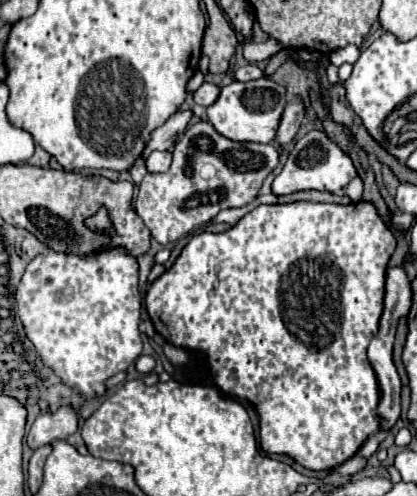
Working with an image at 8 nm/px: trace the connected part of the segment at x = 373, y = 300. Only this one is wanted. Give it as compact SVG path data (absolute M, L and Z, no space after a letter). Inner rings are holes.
M366 201L350 205L334 203L288 203L288 205L260 205L246 213L234 227L224 233L200 233L194 235L182 249L180 257L170 269L166 269L146 293L146 309L156 331L172 345L184 349L200 349L210 357L216 385L230 397L248 399L260 415L260 447L266 453L290 455L294 461L312 471L328 471L348 461L362 443L380 429L380 415L376 413L380 401L380 385L376 373L366 357L370 339L378 333L380 315L384 309L384 283L386 265L396 249L392 231L380 219L376 207Z

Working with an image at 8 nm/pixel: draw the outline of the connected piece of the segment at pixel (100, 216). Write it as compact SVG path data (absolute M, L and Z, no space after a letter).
M100 207L94 215L90 215L86 221L86 227L104 235L104 237L114 237L116 235L116 229L114 229L114 223L110 219L110 213L106 207Z

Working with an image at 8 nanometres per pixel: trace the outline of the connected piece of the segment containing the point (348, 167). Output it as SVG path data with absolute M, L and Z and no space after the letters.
M314 129L306 133L300 141L296 141L296 147L290 151L280 175L276 175L276 179L272 181L272 193L288 195L288 193L304 191L304 189L336 193L342 187L346 187L356 175L358 173L352 165L352 159L334 141L330 141L326 133Z

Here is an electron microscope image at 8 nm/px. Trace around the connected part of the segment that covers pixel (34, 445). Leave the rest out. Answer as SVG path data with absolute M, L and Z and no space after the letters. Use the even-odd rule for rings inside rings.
M64 405L56 413L42 413L36 417L26 435L26 445L34 451L52 443L52 439L66 439L74 431L78 431L78 417L68 405Z

